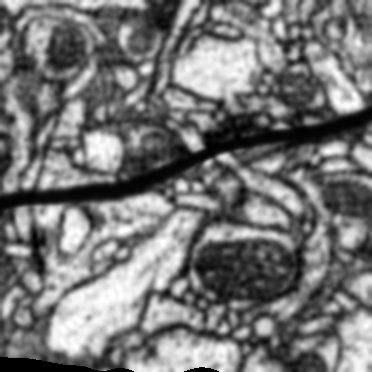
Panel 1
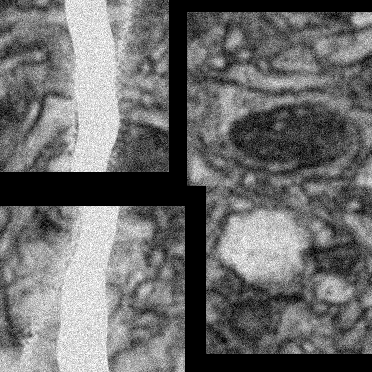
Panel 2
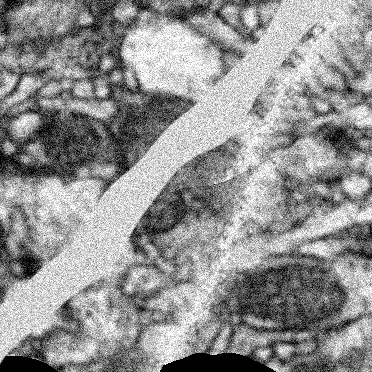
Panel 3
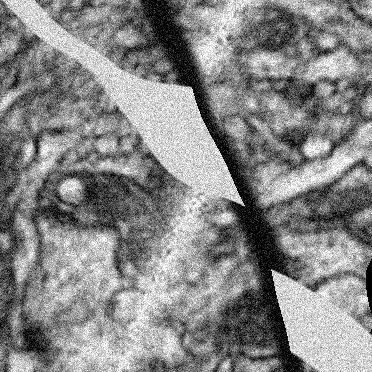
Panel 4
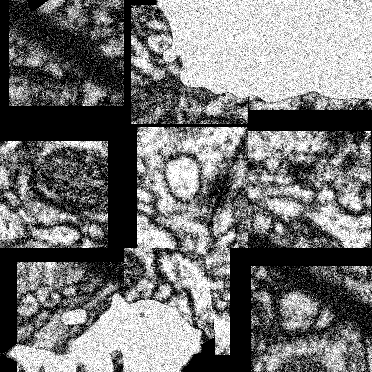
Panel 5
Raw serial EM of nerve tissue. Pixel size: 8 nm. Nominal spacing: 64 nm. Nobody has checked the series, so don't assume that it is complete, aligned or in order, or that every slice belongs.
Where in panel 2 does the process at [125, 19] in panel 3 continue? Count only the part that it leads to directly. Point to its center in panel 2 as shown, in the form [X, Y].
[237, 203]

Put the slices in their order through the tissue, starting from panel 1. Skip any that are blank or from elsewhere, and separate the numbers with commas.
1, 5, 2, 4, 3

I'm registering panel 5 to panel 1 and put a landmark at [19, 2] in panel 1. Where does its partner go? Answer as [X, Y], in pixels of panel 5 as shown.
[345, 227]

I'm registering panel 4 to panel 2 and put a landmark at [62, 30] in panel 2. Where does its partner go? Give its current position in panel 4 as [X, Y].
[98, 30]

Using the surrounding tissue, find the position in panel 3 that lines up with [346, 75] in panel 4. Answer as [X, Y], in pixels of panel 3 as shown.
[371, 125]

